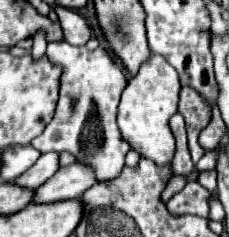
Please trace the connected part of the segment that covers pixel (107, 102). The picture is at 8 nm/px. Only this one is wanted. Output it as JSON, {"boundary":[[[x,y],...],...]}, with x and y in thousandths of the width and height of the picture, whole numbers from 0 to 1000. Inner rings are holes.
{"boundary":[[[284,165],[249,181],[205,181],[205,241],[231,266],[275,274],[258,435],[223,519],[170,578],[135,595],[135,612],[179,646],[205,637],[319,646],[336,679],[371,679],[415,713],[432,764],[476,764],[511,747],[546,705],[546,646],[572,629],[563,603],[528,586],[528,553],[502,519],[511,443],[555,359],[555,316],[528,257],[511,241],[493,257],[493,232],[459,198],[389,215],[371,190],[328,198]]]}

